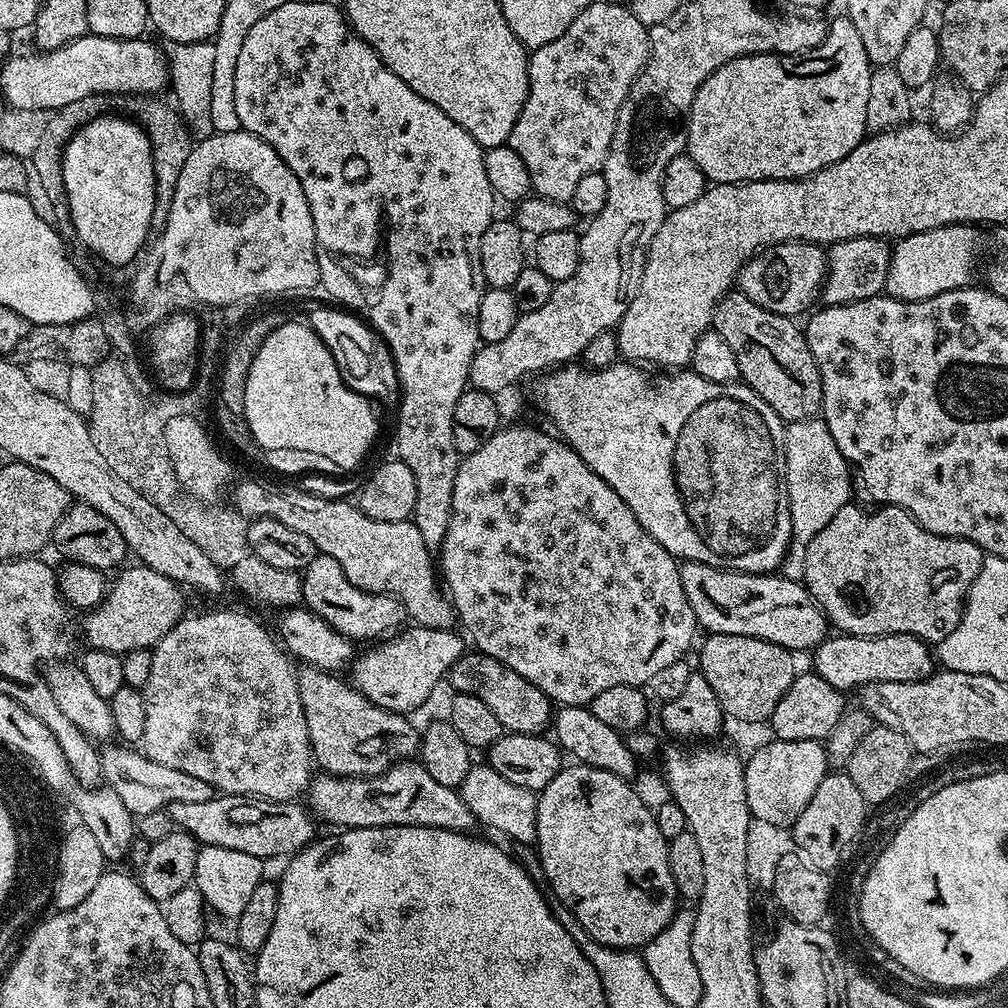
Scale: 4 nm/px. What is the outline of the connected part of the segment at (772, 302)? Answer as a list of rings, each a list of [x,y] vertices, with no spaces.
[[[784,240],[753,252],[740,268],[738,290],[746,294],[750,302],[762,306],[762,310],[796,318],[799,312],[807,313],[813,307],[811,304],[821,295],[827,275],[828,257],[821,245],[806,240]]]

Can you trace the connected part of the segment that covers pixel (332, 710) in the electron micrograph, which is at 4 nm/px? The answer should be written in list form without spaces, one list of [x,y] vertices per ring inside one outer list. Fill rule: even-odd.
[[[304,666],[296,673],[298,694],[306,714],[312,759],[329,776],[380,776],[393,764],[417,755],[421,733],[407,715],[391,712],[370,702],[347,679]]]

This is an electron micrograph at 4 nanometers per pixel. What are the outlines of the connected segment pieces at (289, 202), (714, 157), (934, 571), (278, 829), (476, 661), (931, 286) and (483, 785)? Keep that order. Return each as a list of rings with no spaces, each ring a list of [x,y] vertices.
[[[243,130],[205,136],[193,147],[170,202],[160,244],[168,252],[180,251],[174,263],[183,266],[195,292],[207,300],[236,300],[244,292],[304,292],[320,284],[320,256],[314,218],[298,178],[276,151]]]
[[[840,14],[828,25],[826,38],[809,52],[802,52],[794,56],[780,56],[777,52],[759,52],[753,56],[739,56],[726,62],[702,86],[698,86],[698,94],[692,99],[692,109],[688,115],[688,142],[686,155],[702,170],[705,181],[712,184],[744,184],[747,180],[803,180],[805,176],[812,176],[818,170],[846,158],[854,146],[858,146],[866,138],[868,123],[866,122],[866,102],[870,99],[870,78],[874,65],[868,61],[866,46],[862,46],[862,38],[858,30],[854,30],[854,22],[850,22],[847,14]]]
[[[852,502],[842,506],[842,510],[838,510],[838,514],[834,514],[834,518],[830,518],[830,522],[826,522],[826,526],[822,526],[822,530],[818,530],[818,534],[814,534],[810,546],[806,546],[806,550],[802,553],[802,560],[804,560],[802,583],[809,594],[812,595],[813,600],[820,605],[820,609],[824,611],[829,621],[835,627],[836,624],[840,627],[837,629],[841,633],[850,636],[910,634],[911,636],[917,636],[920,640],[928,641],[929,645],[935,646],[946,638],[946,634],[950,634],[950,630],[954,630],[954,626],[958,626],[958,622],[964,613],[964,600],[968,596],[974,578],[978,578],[978,570],[982,570],[982,562],[986,554],[978,546],[974,546],[974,542],[962,538],[939,536],[930,530],[926,530],[910,513],[901,508],[880,506],[875,510],[877,512],[863,512],[862,509],[855,508],[855,503]]]
[[[216,794],[208,802],[174,802],[166,809],[175,827],[181,832],[189,832],[197,845],[226,846],[226,850],[242,850],[242,854],[254,854],[265,862],[271,861],[271,856],[291,858],[318,836],[313,813],[300,802]]]
[[[465,651],[458,662],[454,662],[452,668],[448,669],[446,680],[447,683],[452,683],[453,693],[470,694],[479,698],[496,715],[505,733],[517,732],[534,736],[543,733],[554,719],[554,704],[545,692],[538,690],[534,682],[526,682],[522,674],[514,674],[514,670],[498,662],[498,658],[490,658],[485,652]]]
[[[943,224],[940,228],[899,237],[892,244],[884,292],[896,300],[925,300],[969,287],[975,281],[972,279],[984,252],[984,236],[980,232],[983,231],[979,227],[970,224]]]
[[[486,762],[473,763],[470,774],[462,778],[458,791],[462,802],[470,806],[477,825],[485,824],[504,836],[516,836],[520,844],[535,845],[538,822],[537,793],[531,792],[526,786],[514,786],[514,782],[502,778],[502,774],[498,774],[498,770],[494,770]]]

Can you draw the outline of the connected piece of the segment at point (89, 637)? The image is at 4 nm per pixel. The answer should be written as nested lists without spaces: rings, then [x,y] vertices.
[[[143,566],[136,568],[125,567],[119,573],[120,577],[116,581],[112,580],[110,591],[104,600],[95,608],[85,611],[84,616],[84,640],[88,648],[98,650],[110,650],[121,654],[139,648],[155,648],[157,642],[174,627],[177,622],[183,620],[186,615],[184,609],[184,596],[181,585],[176,581],[158,574],[158,570],[150,570]]]

